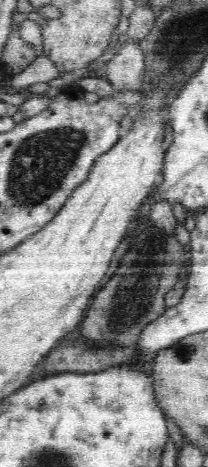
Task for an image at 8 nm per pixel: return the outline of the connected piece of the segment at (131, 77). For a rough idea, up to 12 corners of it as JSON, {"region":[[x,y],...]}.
{"region":[[128,39],[98,77],[140,87],[147,74],[138,41]]}

